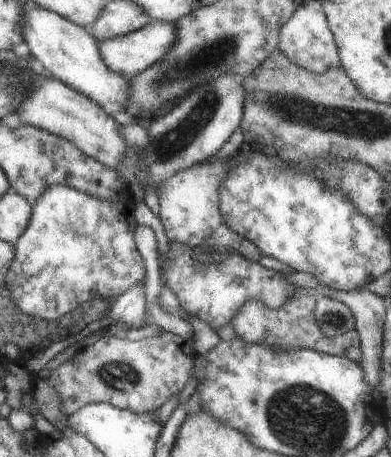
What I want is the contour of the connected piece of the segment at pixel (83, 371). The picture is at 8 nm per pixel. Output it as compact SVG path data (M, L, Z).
M165 330L138 341L130 341L125 336L105 336L99 338L93 345L81 348L71 359L54 369L47 381L57 390L60 397L60 403L57 406L68 417L84 405L99 402L142 414L159 409L173 395L181 393L194 371L196 355L192 338L183 339Z

